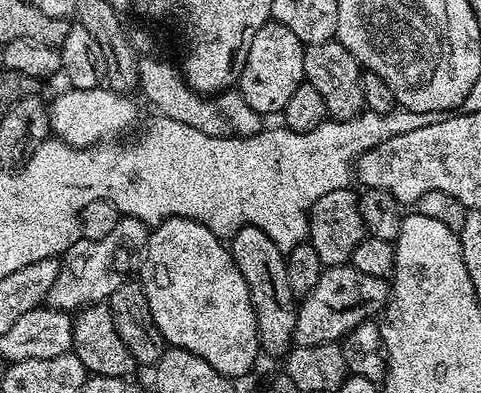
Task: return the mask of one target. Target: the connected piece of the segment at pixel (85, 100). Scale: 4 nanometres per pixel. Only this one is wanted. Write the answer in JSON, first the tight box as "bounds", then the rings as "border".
{"bounds":[49,88,138,148],"border":[[[109,88],[96,90],[66,91],[53,103],[49,103],[50,129],[68,146],[85,148],[101,143],[103,140],[114,140],[117,134],[122,134],[138,118],[138,106],[133,97]]]}

